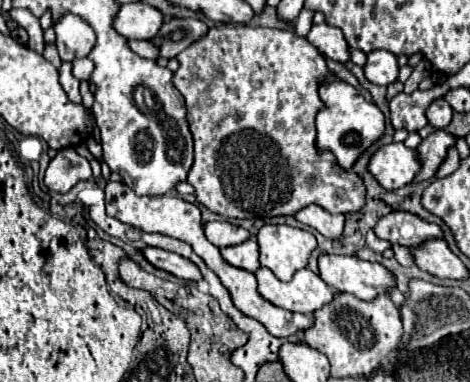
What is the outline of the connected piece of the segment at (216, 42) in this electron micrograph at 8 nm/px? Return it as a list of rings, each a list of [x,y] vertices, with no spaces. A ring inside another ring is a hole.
[[[213,25],[213,27],[209,27],[209,33],[205,33],[205,37],[193,41],[193,45],[189,45],[189,49],[181,51],[177,55],[177,61],[179,61],[179,69],[173,73],[173,85],[179,89],[179,93],[185,99],[187,121],[189,121],[189,129],[191,129],[193,141],[195,141],[195,163],[189,171],[187,183],[191,183],[195,187],[195,195],[197,195],[199,203],[203,203],[207,209],[211,209],[215,213],[221,213],[225,217],[239,217],[239,219],[293,215],[295,211],[299,211],[311,203],[321,205],[329,213],[353,213],[363,207],[363,203],[365,203],[363,181],[355,173],[339,169],[335,163],[335,157],[331,153],[319,155],[315,151],[315,135],[317,135],[315,115],[323,107],[319,93],[317,93],[317,83],[321,79],[331,81],[333,73],[327,69],[321,53],[307,39],[297,37],[289,29],[281,31],[281,29],[263,29],[263,27],[249,27],[249,25]]]

